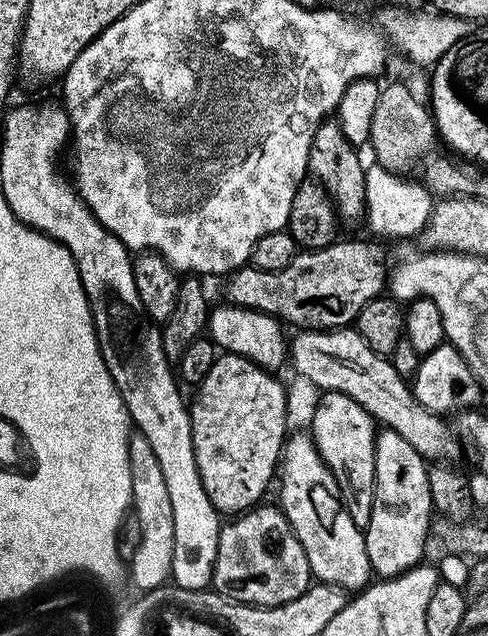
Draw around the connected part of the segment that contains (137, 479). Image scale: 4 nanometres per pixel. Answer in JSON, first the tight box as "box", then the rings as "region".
{"box":[130,434,174,594],"region":[[[139,434],[133,435],[130,440],[130,470],[132,471],[131,507],[134,509],[134,514],[142,526],[142,542],[138,545],[138,554],[134,554],[134,558],[130,561],[130,571],[135,574],[137,583],[141,584],[140,590],[142,594],[147,594],[163,589],[163,584],[165,583],[167,585],[172,575],[172,559],[174,558],[174,506],[170,506],[170,493],[166,490],[166,481],[162,478],[162,470],[158,470],[158,458],[154,458],[154,450],[150,450],[150,442],[146,442],[146,438]]]}

